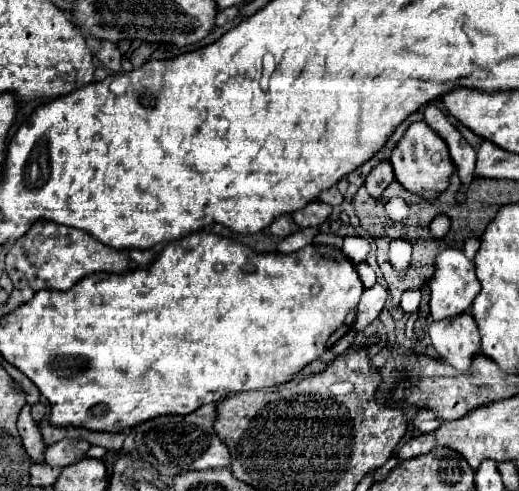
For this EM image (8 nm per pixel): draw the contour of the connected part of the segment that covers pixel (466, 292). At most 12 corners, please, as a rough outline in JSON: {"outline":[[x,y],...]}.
{"outline":[[463,250],[437,254],[431,318],[469,312],[481,290]]}

